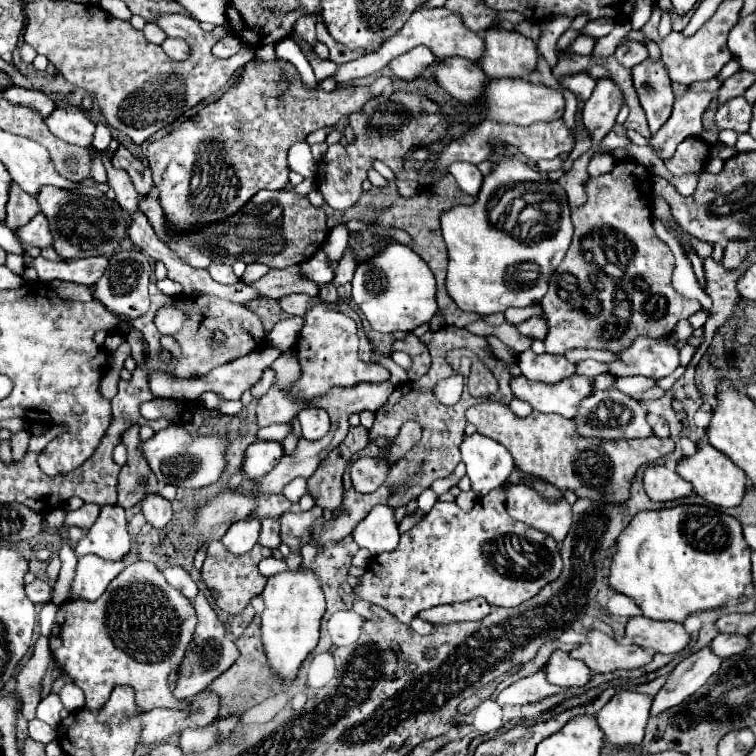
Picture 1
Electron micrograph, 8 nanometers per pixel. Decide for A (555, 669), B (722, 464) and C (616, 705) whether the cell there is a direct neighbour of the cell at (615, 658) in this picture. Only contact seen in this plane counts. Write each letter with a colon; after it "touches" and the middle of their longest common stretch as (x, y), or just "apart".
A: touches (580, 660)
B: apart
C: apart

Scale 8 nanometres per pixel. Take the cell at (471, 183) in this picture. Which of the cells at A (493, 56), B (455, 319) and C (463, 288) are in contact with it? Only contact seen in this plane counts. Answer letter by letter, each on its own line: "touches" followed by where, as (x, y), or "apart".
A: apart
B: touches (460, 187)
C: touches (481, 186)

